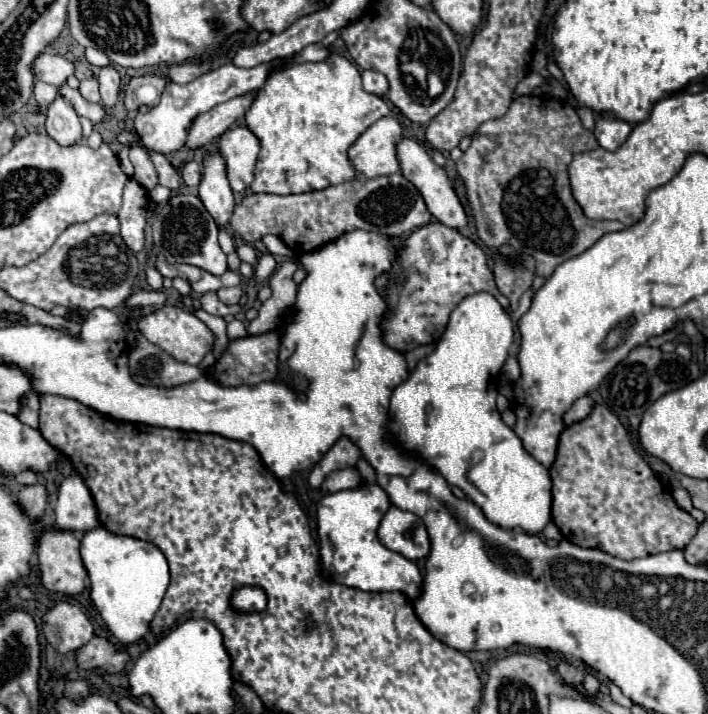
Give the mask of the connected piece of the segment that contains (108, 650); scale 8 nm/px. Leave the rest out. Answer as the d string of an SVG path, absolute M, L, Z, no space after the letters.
M94 637L90 643L86 643L82 649L78 649L76 659L78 659L78 665L82 669L102 667L104 671L116 673L116 671L124 669L126 661L128 661L128 655L118 653L106 639Z

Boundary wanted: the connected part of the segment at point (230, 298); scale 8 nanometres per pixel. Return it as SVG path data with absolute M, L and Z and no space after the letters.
M228 287L228 289L220 289L216 291L218 299L226 305L236 305L240 301L240 295L242 295L242 289L240 287Z

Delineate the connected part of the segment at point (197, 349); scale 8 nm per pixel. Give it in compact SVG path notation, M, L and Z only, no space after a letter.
M164 305L148 315L144 315L140 321L138 321L138 327L142 331L142 335L158 345L160 349L164 349L172 359L180 361L180 363L190 363L190 365L200 365L204 355L210 351L212 343L214 343L214 335L212 331L192 313L186 313L182 311L180 307L174 307L174 305Z

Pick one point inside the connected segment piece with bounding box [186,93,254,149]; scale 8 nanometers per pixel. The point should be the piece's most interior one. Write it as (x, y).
(214, 122)

